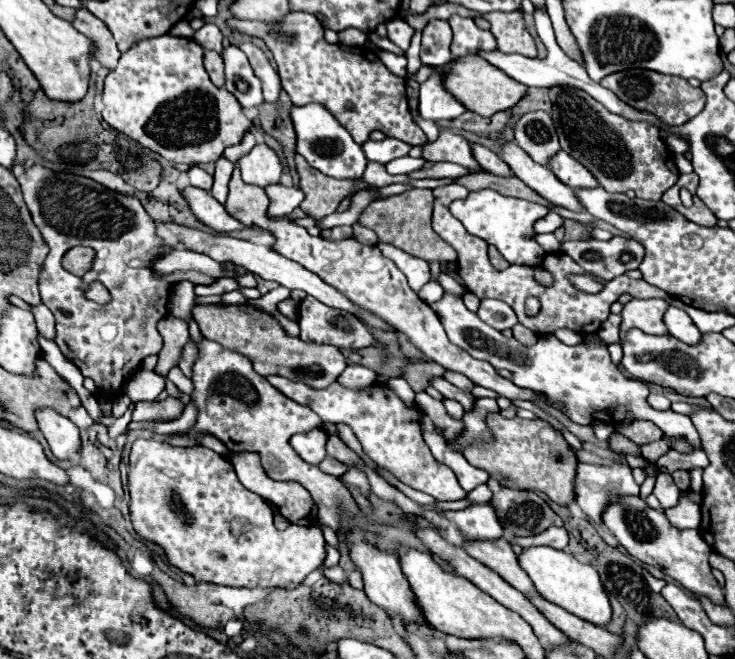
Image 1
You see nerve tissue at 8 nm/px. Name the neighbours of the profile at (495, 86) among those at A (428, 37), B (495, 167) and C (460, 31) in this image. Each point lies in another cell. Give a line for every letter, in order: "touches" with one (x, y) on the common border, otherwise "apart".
A: touches (437, 65)
B: apart
C: touches (465, 55)

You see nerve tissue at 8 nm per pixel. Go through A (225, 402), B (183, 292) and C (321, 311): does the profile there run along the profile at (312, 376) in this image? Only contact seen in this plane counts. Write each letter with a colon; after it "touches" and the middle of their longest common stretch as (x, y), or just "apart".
A: touches (239, 354)
B: touches (192, 311)
C: touches (319, 343)

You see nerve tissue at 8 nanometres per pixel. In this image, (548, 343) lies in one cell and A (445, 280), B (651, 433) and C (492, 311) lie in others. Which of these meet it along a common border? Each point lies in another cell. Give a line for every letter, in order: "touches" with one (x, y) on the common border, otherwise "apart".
A: touches (454, 295)
B: touches (657, 426)
C: touches (487, 324)

